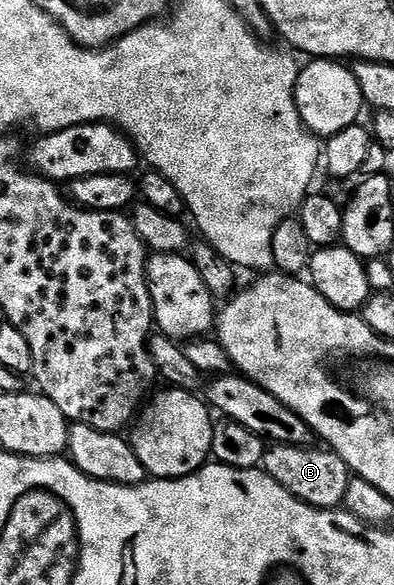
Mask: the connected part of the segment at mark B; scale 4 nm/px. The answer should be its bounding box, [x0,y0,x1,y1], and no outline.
[263,444,354,509]

